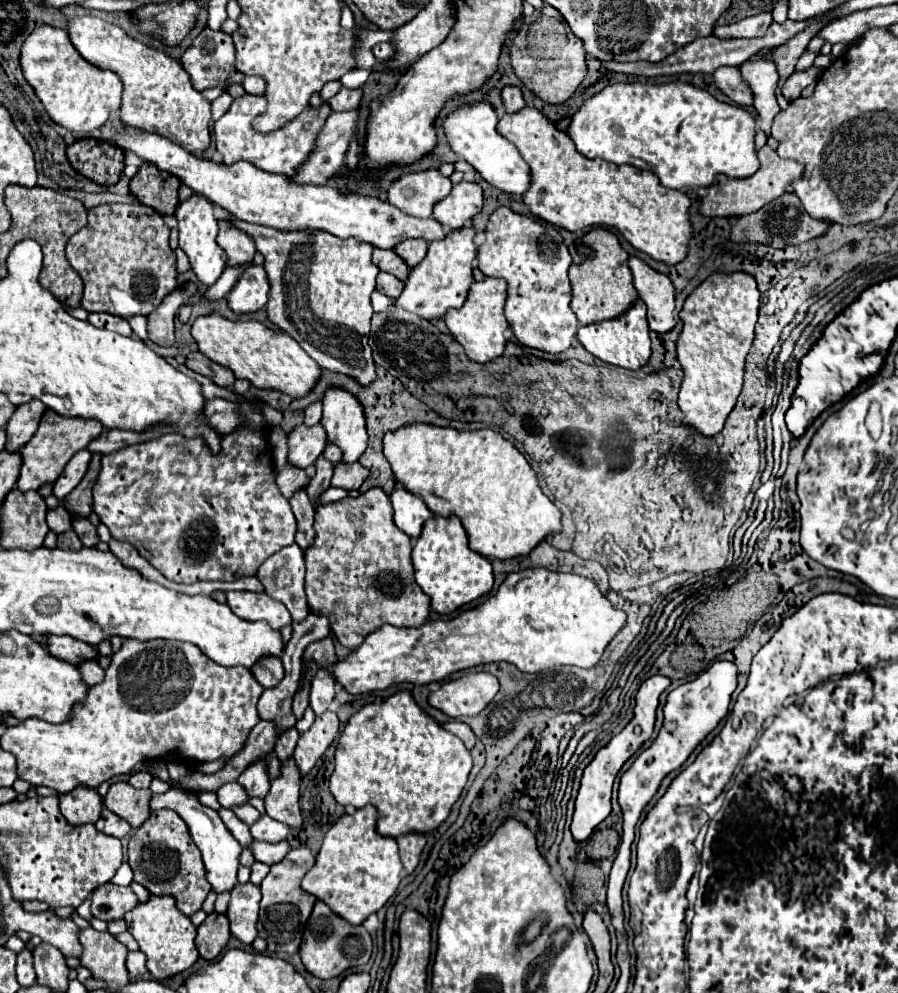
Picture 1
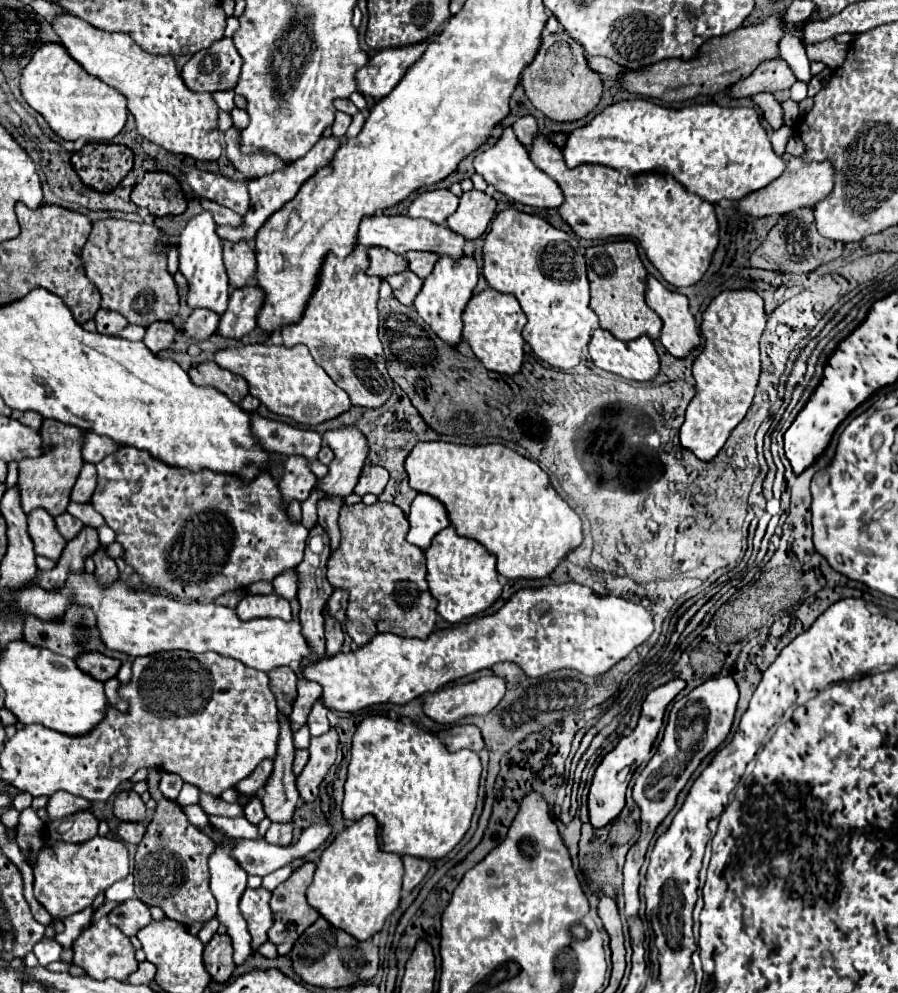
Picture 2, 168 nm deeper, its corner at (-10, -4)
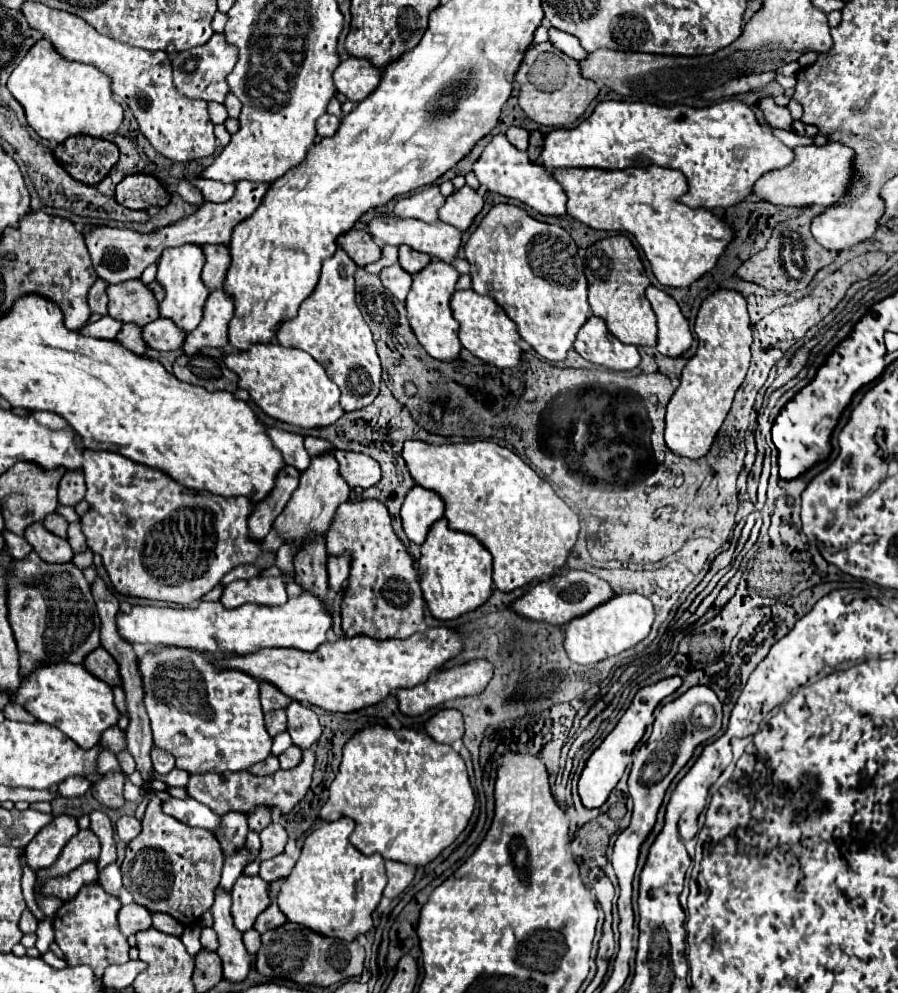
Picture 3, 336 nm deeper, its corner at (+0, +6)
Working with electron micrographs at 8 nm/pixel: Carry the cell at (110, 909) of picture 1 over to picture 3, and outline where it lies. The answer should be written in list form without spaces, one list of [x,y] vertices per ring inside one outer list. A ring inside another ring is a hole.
[[[140,904],[122,906],[118,912],[118,920],[120,920],[120,930],[124,936],[134,936],[136,932],[148,930],[152,926],[150,912],[146,912],[146,908],[142,908]]]

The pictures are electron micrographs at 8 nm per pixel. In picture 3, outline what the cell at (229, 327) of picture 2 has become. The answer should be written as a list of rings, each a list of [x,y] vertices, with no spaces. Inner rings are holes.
[[[224,290],[210,292],[204,308],[204,316],[194,332],[190,332],[182,344],[186,354],[196,354],[202,348],[222,348],[228,344],[228,322],[234,316],[232,298]]]

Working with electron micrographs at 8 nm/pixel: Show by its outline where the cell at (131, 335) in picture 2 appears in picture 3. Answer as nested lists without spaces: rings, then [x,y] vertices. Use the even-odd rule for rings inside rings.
[[[102,316],[96,322],[88,322],[80,330],[80,334],[82,336],[94,336],[94,338],[100,338],[100,340],[114,340],[116,334],[120,332],[120,328],[122,328],[122,322],[118,322],[110,316]]]

